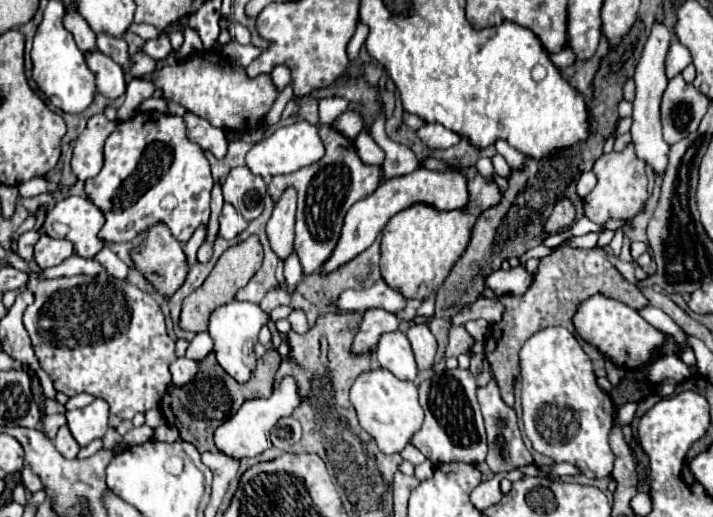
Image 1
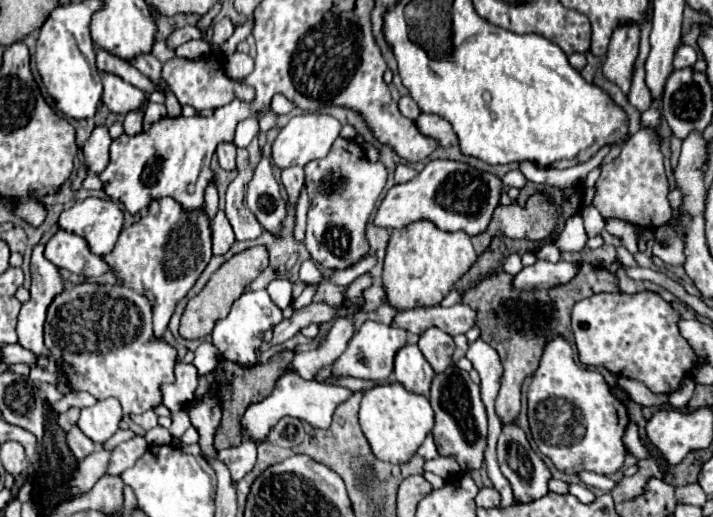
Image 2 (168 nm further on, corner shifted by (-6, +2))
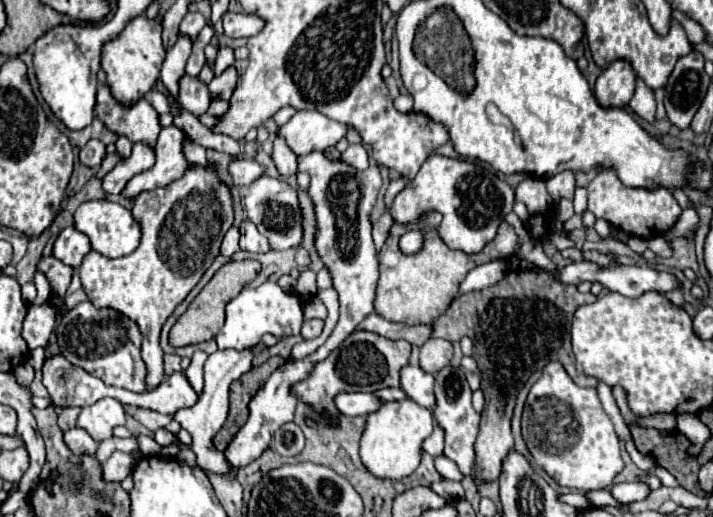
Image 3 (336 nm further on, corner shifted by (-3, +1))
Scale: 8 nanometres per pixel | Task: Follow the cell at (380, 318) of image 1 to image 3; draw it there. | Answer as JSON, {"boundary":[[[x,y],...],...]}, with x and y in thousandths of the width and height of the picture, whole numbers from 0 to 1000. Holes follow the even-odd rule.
{"boundary":[[[495,640],[456,698],[445,702],[439,721],[411,745],[411,760],[439,783],[445,795],[459,791],[473,803],[467,768],[478,756],[529,756],[537,749],[560,749],[560,714],[571,702],[576,667],[571,660],[551,660],[520,640]]]}

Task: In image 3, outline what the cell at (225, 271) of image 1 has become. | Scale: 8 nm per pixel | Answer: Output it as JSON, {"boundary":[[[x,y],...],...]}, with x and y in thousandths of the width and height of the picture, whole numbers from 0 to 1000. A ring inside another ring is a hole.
{"boundary":[[[341,501],[341,505],[324,505],[318,513],[313,513],[299,540],[288,551],[288,559],[282,559],[282,567],[271,578],[271,586],[265,590],[265,598],[248,617],[248,625],[243,629],[240,644],[237,644],[237,663],[243,671],[257,671],[257,667],[268,667],[268,663],[285,663],[299,656],[307,636],[313,632],[316,621],[316,590],[335,571],[335,563],[360,536],[366,520],[366,509],[358,501]]]}

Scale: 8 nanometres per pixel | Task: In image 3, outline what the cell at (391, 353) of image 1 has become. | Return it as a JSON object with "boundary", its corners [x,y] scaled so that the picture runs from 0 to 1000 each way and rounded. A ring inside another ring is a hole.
{"boundary":[[[571,702],[562,714],[562,752],[571,760],[574,772],[607,795],[610,768],[607,768],[607,725],[596,721],[590,710],[579,710]]]}

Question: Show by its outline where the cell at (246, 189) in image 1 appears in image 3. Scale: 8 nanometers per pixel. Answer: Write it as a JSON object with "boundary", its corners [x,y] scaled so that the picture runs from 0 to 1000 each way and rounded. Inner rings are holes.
{"boundary":[[[369,335],[360,350],[355,350],[355,358],[349,358],[346,377],[341,381],[341,397],[344,397],[346,420],[377,462],[380,482],[397,485],[422,470],[425,439],[422,439],[422,404],[417,393],[417,373],[400,350],[383,346],[374,335]]]}

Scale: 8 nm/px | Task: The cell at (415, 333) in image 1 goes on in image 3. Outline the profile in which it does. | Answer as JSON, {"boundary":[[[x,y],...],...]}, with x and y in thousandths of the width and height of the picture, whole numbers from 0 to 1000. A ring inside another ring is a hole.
{"boundary":[[[604,652],[602,660],[596,660],[596,667],[590,671],[590,710],[610,725],[613,718],[619,718],[624,706],[630,706],[633,698],[633,663],[624,656],[610,656]]]}

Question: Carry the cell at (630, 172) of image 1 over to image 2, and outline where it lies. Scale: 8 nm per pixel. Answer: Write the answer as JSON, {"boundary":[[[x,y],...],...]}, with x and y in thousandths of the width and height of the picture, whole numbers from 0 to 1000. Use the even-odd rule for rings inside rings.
{"boundary":[[[900,248],[872,282],[870,302],[842,325],[836,352],[836,375],[830,398],[853,422],[867,422],[881,433],[917,445],[942,422],[942,398],[937,391],[937,344],[931,333],[931,302],[926,294],[926,271],[914,248]]]}

